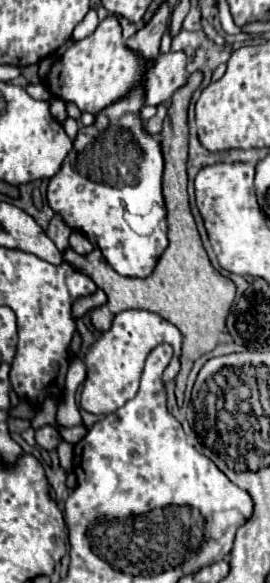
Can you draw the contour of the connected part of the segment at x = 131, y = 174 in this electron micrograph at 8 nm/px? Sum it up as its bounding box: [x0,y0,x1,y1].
[46,84,168,278]

